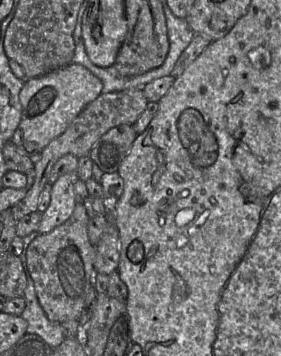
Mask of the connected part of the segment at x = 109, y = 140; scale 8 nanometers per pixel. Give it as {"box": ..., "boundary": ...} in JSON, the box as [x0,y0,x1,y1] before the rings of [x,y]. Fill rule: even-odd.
{"box":[89,125,137,173],"boundary":[[[132,125],[113,127],[93,146],[89,156],[104,173],[117,172],[137,135]]]}

